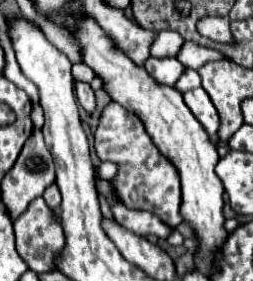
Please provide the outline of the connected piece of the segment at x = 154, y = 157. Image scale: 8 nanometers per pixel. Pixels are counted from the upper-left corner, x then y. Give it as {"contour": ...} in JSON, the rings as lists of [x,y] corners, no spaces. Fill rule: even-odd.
{"contour":[[[110,102],[100,114],[100,122],[94,136],[94,146],[100,160],[112,160],[120,166],[118,176],[112,182],[122,202],[136,210],[148,210],[156,214],[166,226],[176,228],[182,222],[178,172],[174,164],[166,156],[162,156],[160,150],[154,146],[152,138],[144,130],[142,120],[118,102]]]}

